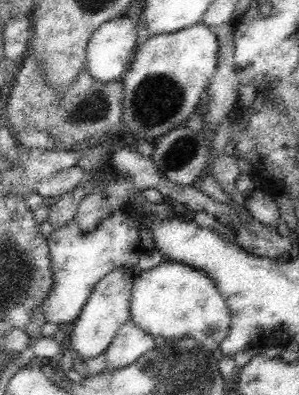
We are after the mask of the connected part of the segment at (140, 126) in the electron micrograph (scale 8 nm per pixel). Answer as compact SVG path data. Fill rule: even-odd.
M199 22L172 34L150 35L139 47L122 78L122 122L140 138L155 142L201 110L200 96L217 68L218 37Z

